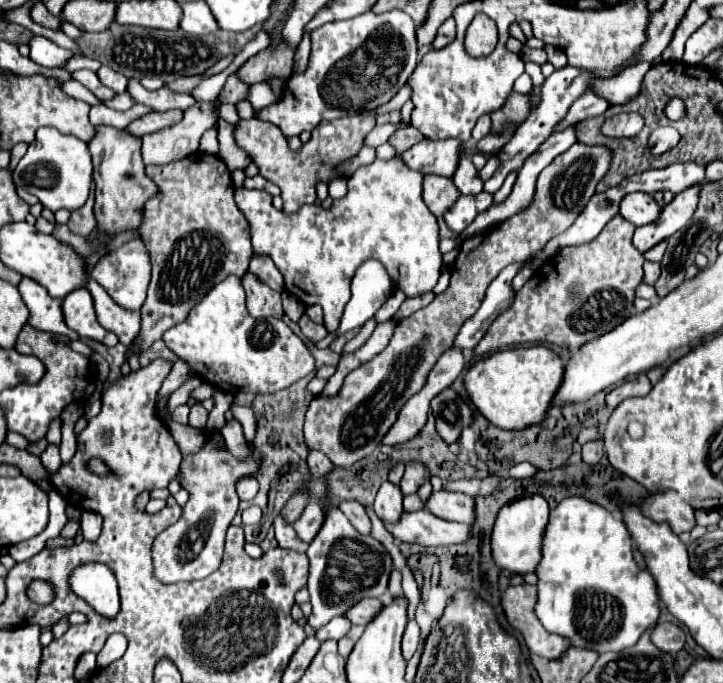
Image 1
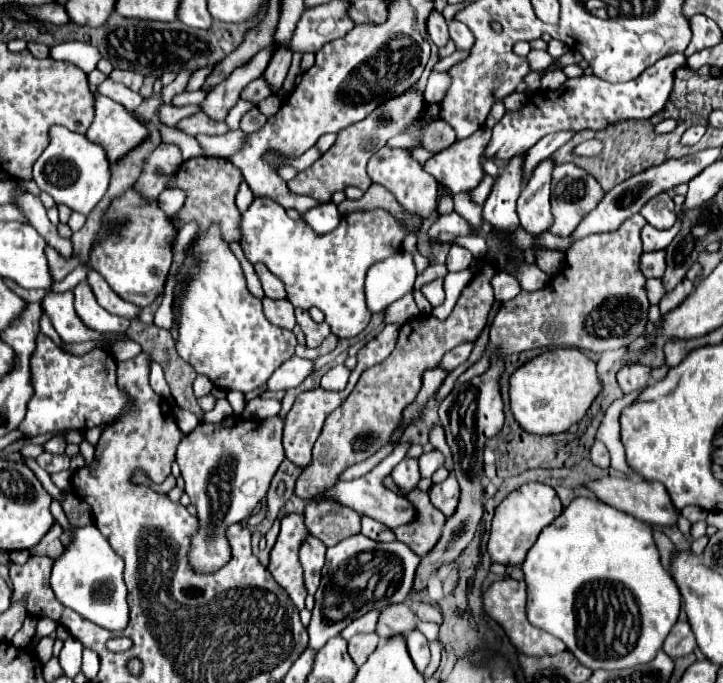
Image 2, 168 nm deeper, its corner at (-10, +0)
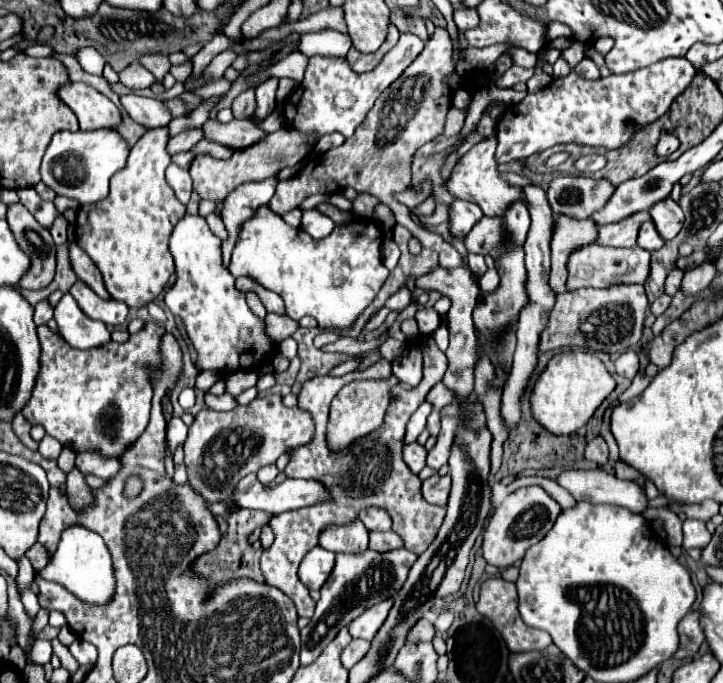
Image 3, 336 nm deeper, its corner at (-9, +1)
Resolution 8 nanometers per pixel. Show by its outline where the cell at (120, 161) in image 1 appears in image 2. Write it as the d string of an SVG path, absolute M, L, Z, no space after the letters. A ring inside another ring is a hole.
M100 94L94 98L94 120L86 136L104 146L110 162L132 150L144 134L144 126L124 106Z

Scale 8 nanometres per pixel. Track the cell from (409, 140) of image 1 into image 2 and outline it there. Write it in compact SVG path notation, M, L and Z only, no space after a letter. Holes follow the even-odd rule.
M436 120L432 122L426 130L424 130L424 140L422 140L422 146L430 152L440 152L448 146L452 146L456 142L456 132L452 130L450 124L442 122L442 120Z

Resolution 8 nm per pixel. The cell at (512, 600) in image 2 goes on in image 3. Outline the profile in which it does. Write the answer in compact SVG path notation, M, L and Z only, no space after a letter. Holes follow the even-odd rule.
M491 577L491 579L483 581L481 595L477 601L477 611L483 617L493 621L495 629L499 629L501 637L505 639L509 651L541 651L553 643L551 635L547 635L545 631L537 631L533 627L527 627L523 623L523 619L519 617L519 611L517 611L517 587L515 587L515 583L509 583L501 577Z

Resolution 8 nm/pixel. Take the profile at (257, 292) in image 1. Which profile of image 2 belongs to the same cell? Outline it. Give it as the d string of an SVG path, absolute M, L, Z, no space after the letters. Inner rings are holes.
M270 298L262 300L264 304L264 314L266 318L286 330L292 330L296 326L296 318L294 318L294 306L288 300L280 300L280 302L272 302Z

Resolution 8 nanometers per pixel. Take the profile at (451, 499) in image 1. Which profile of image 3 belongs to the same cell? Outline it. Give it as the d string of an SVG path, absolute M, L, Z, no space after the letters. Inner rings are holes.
M433 475L427 481L423 481L423 497L431 503L431 505L439 505L445 507L447 505L447 497L449 497L449 489L451 489L451 477L445 475Z

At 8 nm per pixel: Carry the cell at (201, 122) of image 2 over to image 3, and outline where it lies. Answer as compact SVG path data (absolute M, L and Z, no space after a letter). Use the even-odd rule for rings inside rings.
M209 119L203 125L203 133L205 133L205 139L225 145L229 149L245 149L265 137L265 133L259 127L255 127L251 121L245 121L245 119L243 121L233 119L229 123Z

